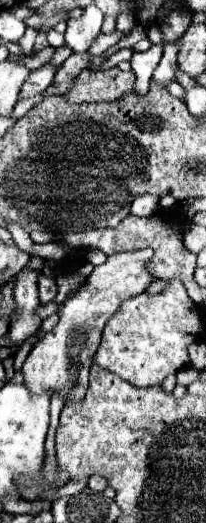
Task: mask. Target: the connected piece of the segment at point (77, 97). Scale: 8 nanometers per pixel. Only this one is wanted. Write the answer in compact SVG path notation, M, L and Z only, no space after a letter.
M118 67L106 71L84 69L76 77L74 85L64 93L68 103L102 103L102 101L116 101L122 95L130 93L134 87L134 71L122 71Z

